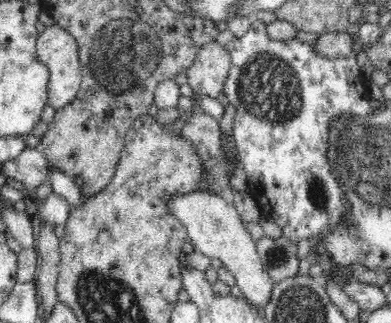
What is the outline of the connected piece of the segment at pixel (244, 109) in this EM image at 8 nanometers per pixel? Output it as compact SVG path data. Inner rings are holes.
M251 19L250 29L240 38L234 38L226 46L229 55L231 56L231 67L229 75L223 85L223 93L226 95L229 103L236 108L236 114L234 115L234 127L233 137L239 153L239 159L243 163L244 171L247 175L248 192L250 192L258 202L261 209L261 217L266 220L272 220L280 229L284 236L288 236L292 242L299 244L302 239L307 242L308 252L318 253L320 255L321 246L319 245L319 233L328 226L333 226L339 215L345 210L347 206L347 198L344 198L343 191L341 191L342 185L339 180L331 173L329 165L327 165L327 150L329 148L329 119L333 118L338 112L354 112L356 115L370 115L374 113L370 108L370 94L369 85L366 85L360 71L358 69L358 63L354 56L340 58L321 55L320 51L316 51L315 45L310 45L308 39L271 39L267 32L267 25L258 21L257 19ZM309 237L316 237L317 243L309 244Z

